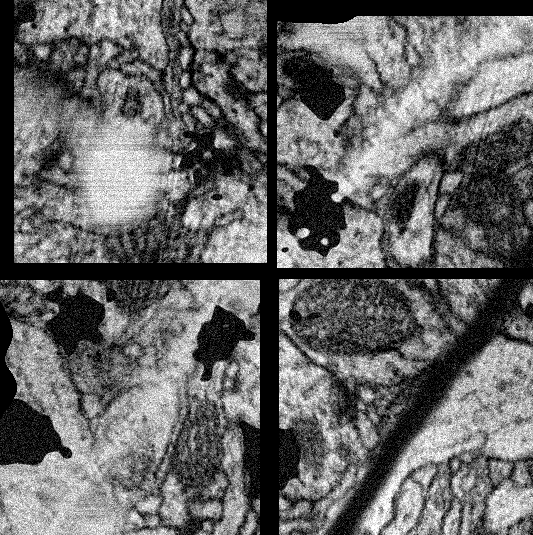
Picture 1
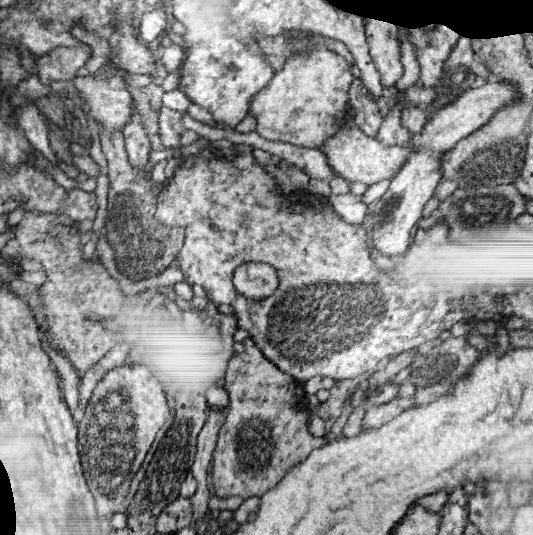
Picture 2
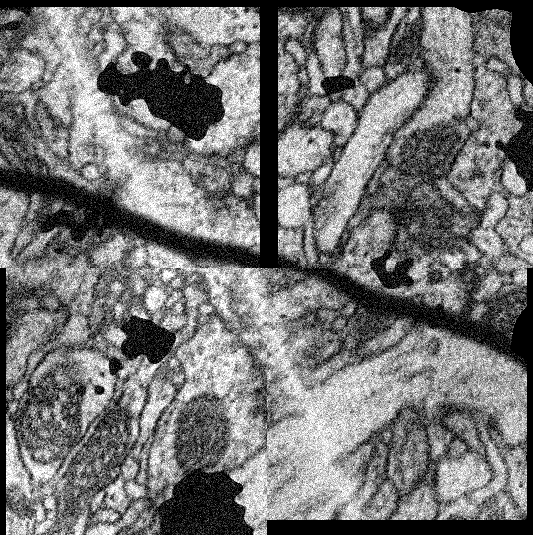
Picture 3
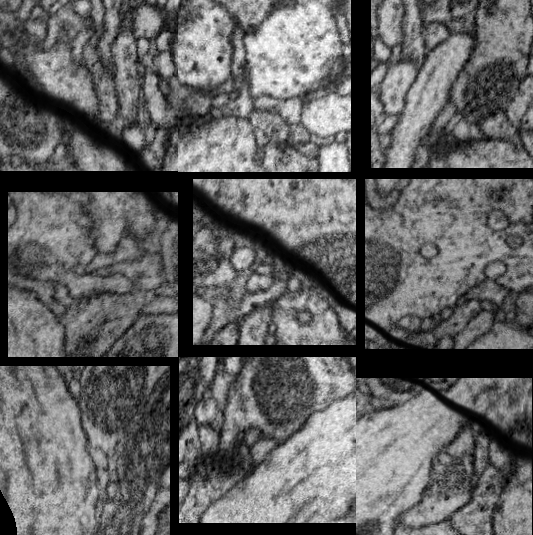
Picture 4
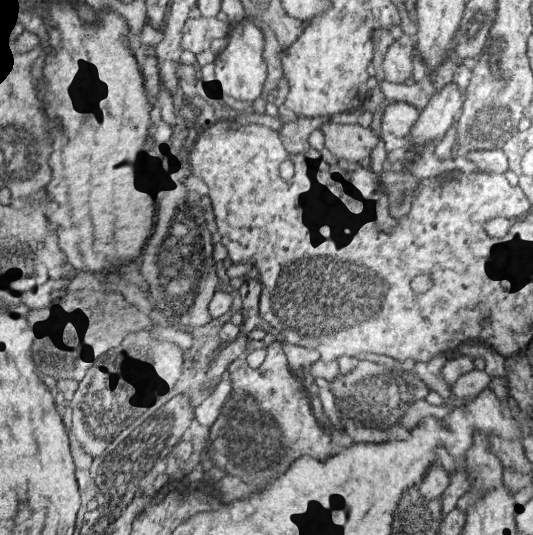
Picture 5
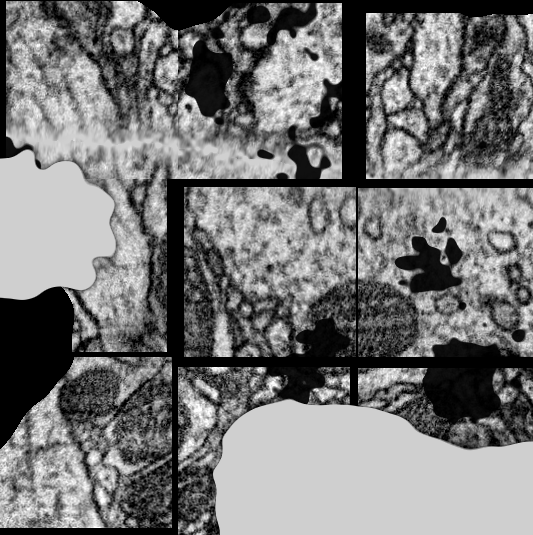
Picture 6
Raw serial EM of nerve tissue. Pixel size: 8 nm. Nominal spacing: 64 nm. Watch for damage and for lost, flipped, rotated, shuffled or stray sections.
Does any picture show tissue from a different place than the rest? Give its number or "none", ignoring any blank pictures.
none

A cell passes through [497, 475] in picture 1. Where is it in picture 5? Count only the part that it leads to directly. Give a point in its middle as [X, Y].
[515, 481]

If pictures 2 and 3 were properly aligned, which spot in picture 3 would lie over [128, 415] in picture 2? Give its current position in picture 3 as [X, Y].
[67, 398]

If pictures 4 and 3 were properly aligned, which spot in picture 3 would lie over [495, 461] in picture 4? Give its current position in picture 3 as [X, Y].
[391, 469]

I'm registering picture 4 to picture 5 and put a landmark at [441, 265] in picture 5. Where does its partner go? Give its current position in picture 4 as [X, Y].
[444, 232]

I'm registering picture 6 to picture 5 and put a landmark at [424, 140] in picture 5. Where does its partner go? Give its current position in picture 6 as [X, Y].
[421, 162]

